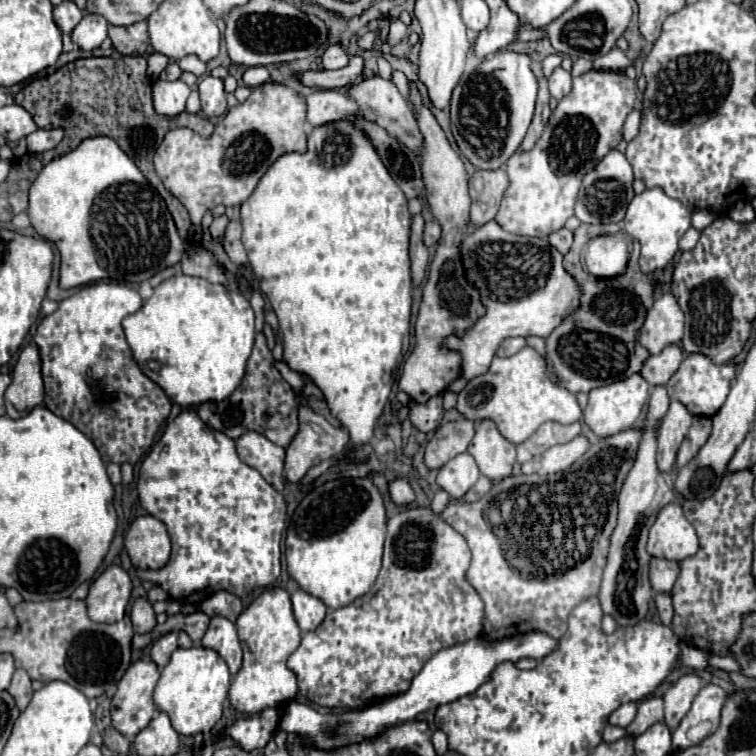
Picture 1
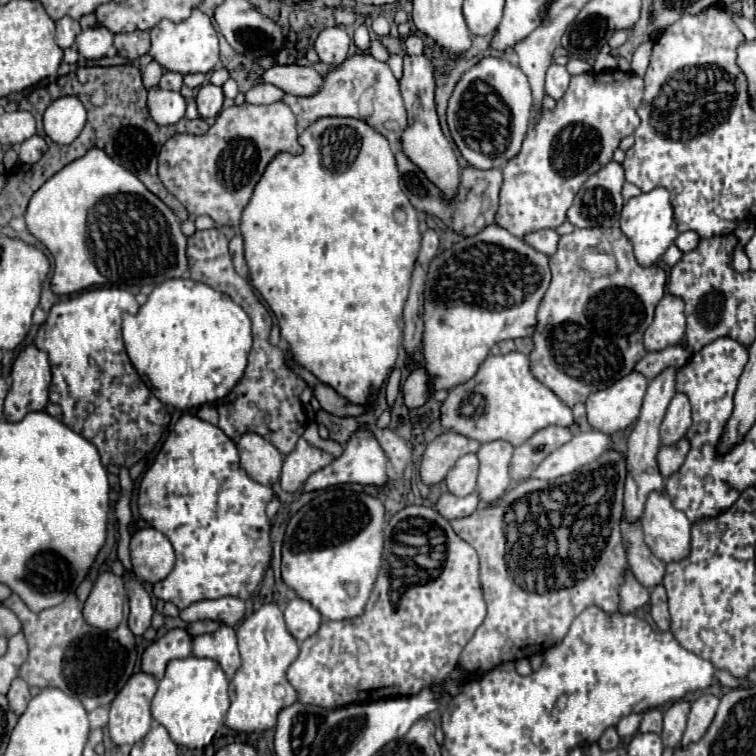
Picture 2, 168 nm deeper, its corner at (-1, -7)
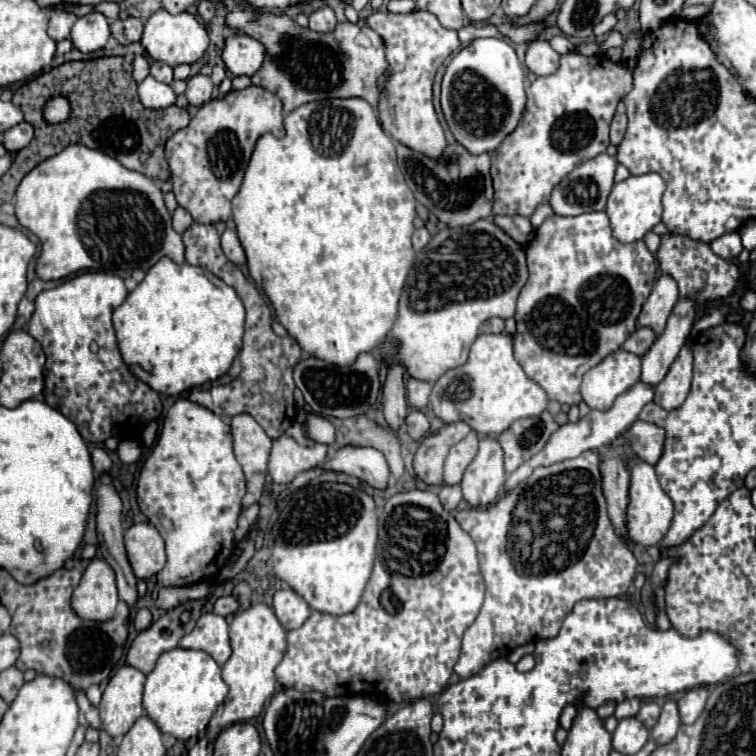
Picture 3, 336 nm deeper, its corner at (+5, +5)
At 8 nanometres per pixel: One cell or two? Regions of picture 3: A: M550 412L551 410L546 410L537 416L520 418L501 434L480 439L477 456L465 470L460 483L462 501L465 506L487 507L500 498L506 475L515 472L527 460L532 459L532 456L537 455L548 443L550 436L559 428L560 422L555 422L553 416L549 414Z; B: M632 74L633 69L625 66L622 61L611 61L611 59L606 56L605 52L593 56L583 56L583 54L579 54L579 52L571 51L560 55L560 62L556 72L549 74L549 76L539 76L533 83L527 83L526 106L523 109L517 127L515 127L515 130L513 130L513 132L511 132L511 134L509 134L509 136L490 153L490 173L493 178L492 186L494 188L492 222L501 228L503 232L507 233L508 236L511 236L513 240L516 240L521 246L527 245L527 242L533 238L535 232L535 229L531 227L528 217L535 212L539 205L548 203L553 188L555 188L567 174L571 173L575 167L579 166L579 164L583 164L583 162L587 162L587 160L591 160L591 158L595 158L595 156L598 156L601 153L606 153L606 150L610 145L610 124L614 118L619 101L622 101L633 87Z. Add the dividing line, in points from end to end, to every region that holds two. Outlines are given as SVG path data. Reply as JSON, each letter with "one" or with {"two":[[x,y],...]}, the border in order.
{"A":{"two":[[495,436],[496,442],[503,452],[503,468],[506,474]]},"B":{"two":[[492,215],[517,214],[527,217]]}}

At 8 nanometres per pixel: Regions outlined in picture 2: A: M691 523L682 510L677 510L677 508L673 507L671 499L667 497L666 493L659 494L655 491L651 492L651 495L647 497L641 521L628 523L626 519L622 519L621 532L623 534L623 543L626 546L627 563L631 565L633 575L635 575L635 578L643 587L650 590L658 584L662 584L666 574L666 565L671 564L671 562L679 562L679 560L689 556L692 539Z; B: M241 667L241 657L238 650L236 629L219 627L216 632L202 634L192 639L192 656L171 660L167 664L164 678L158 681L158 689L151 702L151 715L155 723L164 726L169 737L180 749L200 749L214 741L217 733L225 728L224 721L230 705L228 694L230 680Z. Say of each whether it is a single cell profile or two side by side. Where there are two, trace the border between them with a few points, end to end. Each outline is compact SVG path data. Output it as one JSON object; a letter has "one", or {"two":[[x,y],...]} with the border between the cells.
{"A":{"two":[[640,521],[644,543],[665,565]]},"B":{"two":[[192,655],[213,659],[229,680]]}}

